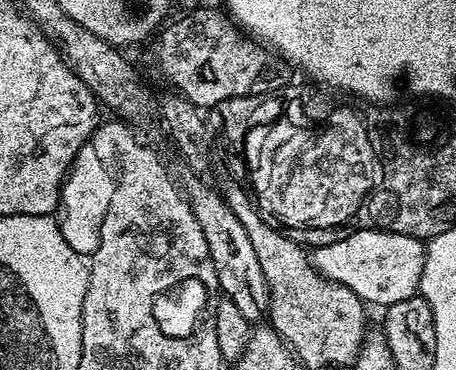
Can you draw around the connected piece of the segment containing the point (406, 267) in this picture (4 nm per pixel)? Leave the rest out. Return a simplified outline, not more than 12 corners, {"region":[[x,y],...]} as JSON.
{"region":[[373,229],[317,247],[321,276],[385,309],[419,292],[423,239]]}

